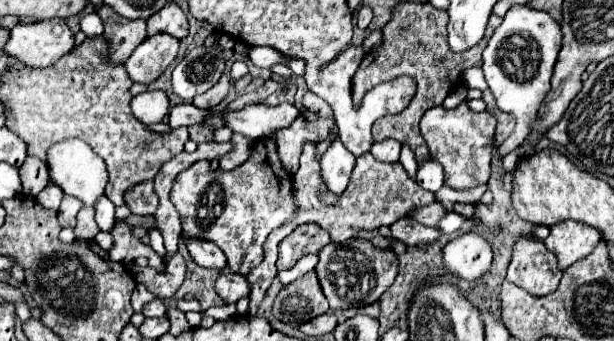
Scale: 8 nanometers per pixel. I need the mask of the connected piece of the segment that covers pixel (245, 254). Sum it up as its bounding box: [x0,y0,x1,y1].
[170,133,298,275]

